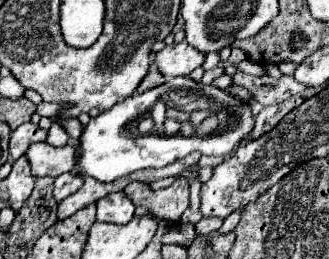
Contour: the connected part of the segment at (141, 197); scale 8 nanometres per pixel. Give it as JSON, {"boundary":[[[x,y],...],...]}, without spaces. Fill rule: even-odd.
{"boundary":[[[176,178],[176,182],[162,192],[140,192],[140,182],[130,182],[124,192],[136,206],[144,206],[168,222],[176,222],[190,204],[186,178]]]}

